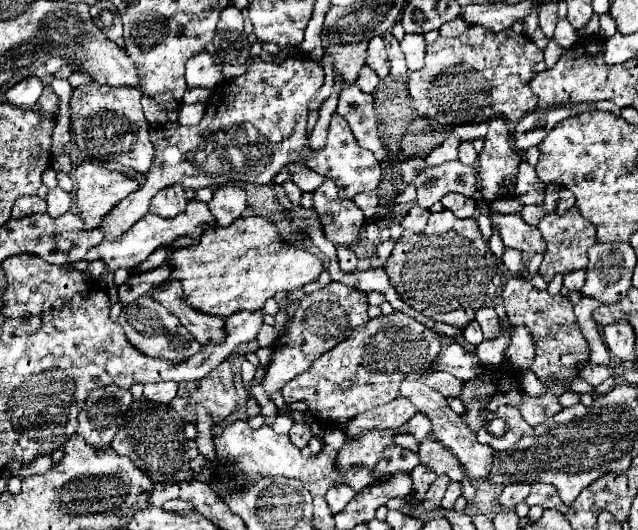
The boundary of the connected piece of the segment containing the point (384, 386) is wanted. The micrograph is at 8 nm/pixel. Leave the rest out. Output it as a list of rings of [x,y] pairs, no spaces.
[[[392,312],[388,316],[380,314],[376,318],[372,318],[368,324],[356,328],[344,342],[340,342],[338,346],[334,346],[332,350],[324,352],[318,360],[314,360],[314,364],[310,366],[310,370],[306,370],[304,374],[300,374],[296,380],[288,382],[282,388],[282,396],[286,404],[304,400],[308,402],[308,410],[312,414],[320,414],[320,422],[346,422],[350,418],[354,418],[356,414],[386,404],[394,398],[398,398],[398,384],[402,380],[418,380],[422,378],[424,372],[430,370],[432,360],[436,358],[436,354],[440,352],[440,336],[430,330],[428,326],[420,324],[418,320],[406,316],[404,312]]]

